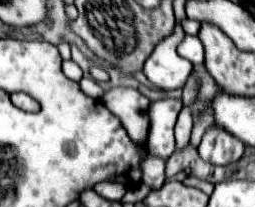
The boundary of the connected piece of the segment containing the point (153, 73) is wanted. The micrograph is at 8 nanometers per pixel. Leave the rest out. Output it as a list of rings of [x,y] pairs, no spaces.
[[[177,21],[175,31],[169,37],[165,37],[145,61],[143,73],[153,85],[165,91],[183,89],[183,85],[187,83],[193,71],[193,65],[187,59],[179,57],[179,53],[175,51],[179,41],[183,41],[183,37],[185,37],[185,31],[181,27],[181,21]]]

